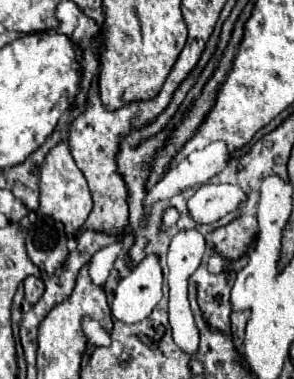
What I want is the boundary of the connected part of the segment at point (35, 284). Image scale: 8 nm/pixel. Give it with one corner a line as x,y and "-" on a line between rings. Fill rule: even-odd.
26,277
24,287
26,287
26,301
28,301
30,305
38,303
38,299
40,299
42,293
44,293
44,283
42,283
42,279
40,279
40,277

